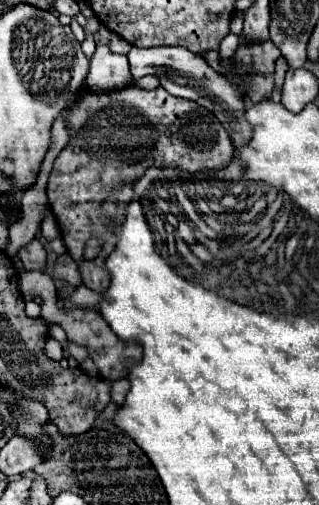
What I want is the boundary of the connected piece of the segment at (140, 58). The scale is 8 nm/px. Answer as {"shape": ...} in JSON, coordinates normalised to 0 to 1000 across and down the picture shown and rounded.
{"shape":[[[414,93],[401,105],[401,121],[408,121],[408,141],[420,156],[439,156],[451,149],[489,149],[502,156],[502,168],[552,192],[577,192],[577,196],[602,196],[621,208],[658,216],[683,240],[702,248],[702,255],[715,259],[740,299],[759,295],[771,283],[784,283],[784,248],[771,244],[771,196],[759,188],[759,180],[715,160],[702,149],[677,145],[646,121],[639,113],[583,101],[577,93],[470,93],[470,97],[433,97]]]}

